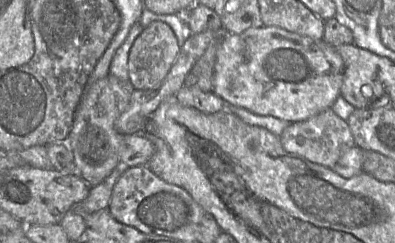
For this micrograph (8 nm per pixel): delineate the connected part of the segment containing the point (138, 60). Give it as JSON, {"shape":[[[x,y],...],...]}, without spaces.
{"shape":[[[151,22],[135,39],[129,52],[128,72],[133,87],[138,90],[158,87],[170,71],[180,49],[177,37],[167,23]]]}

